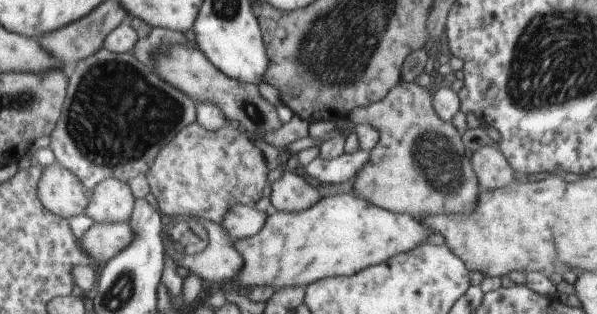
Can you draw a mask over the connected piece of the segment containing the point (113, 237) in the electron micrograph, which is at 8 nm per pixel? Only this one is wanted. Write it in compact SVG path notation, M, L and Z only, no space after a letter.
M127 222L94 223L82 239L82 248L96 261L109 262L123 249L128 247L136 237L136 232Z

